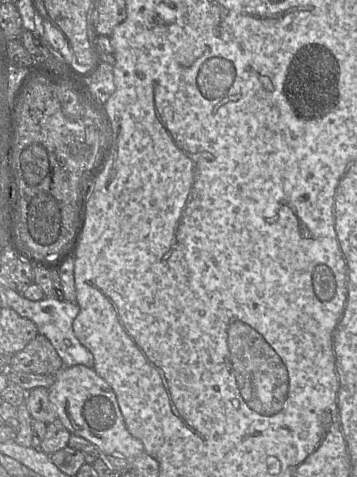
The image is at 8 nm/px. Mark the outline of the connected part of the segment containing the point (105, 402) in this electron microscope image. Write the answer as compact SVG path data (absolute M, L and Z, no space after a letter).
M78 364L78 365L74 365L74 366L64 366L63 368L58 370L56 372L56 374L44 374L44 375L55 375L55 381L54 381L53 385L50 388L48 388L49 400L55 406L58 419L61 421L61 423L64 425L64 427L71 434L83 437L86 440L93 443L99 449L101 455L121 456L127 460L133 460L133 458L135 458L136 456L138 456L144 452L144 446L143 446L142 442L140 440L138 440L137 438L135 438L134 436L132 436L125 425L125 421L124 421L123 415L121 413L121 410L119 408L117 398L116 398L116 395L115 395L113 389L103 378L101 378L95 372L95 370L93 368Z

